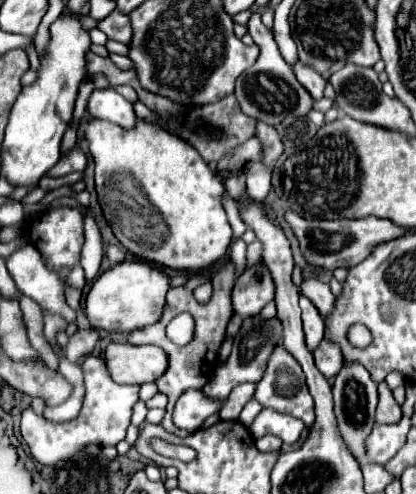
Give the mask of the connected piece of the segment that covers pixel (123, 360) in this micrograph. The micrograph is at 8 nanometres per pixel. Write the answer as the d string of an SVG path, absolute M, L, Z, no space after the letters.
M112 342L106 348L106 366L118 384L154 382L166 372L166 352L158 346Z

